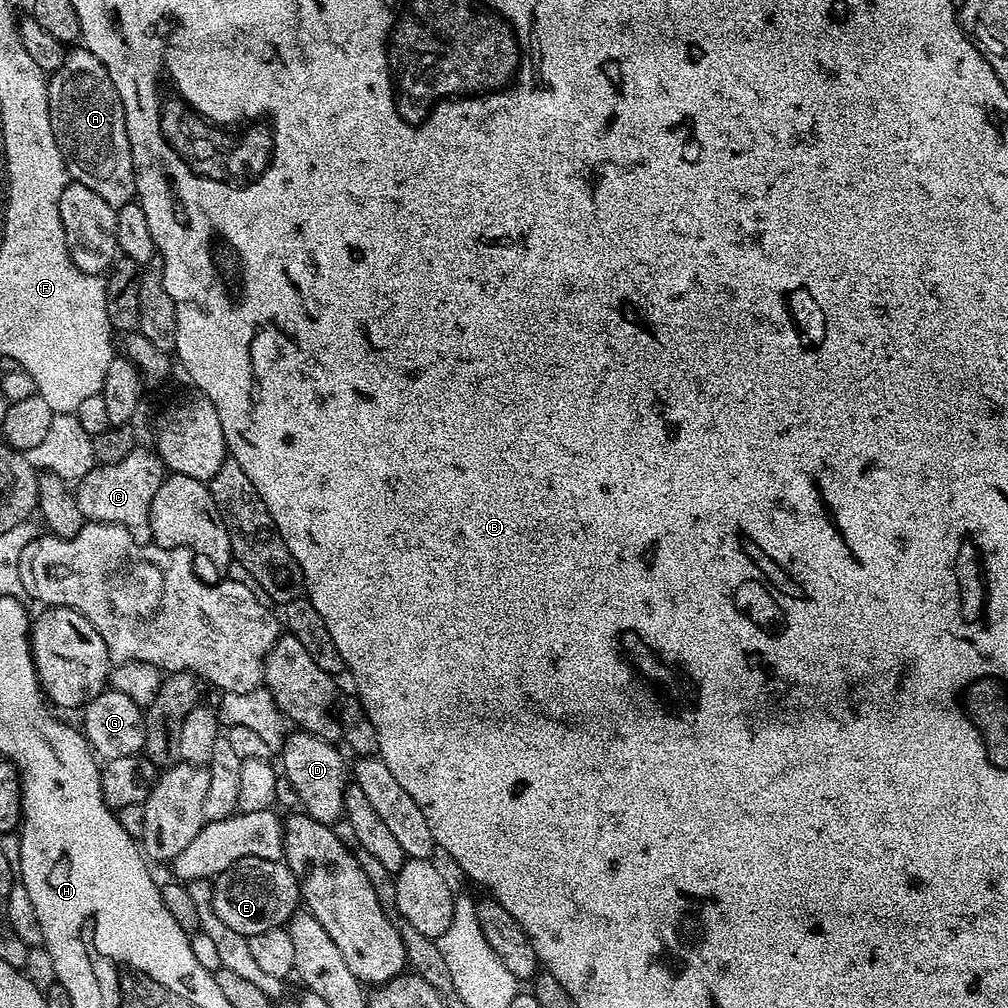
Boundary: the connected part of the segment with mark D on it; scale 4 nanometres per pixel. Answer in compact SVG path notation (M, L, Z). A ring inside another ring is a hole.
M296 730L287 737L282 749L283 775L288 776L290 782L294 784L303 811L318 822L329 826L339 825L345 815L344 794L350 780L350 772L346 764L344 768L344 756L336 747L337 745L331 740L323 740L321 736Z

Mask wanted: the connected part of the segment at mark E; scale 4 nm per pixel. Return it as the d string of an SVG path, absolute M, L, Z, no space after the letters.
M244 857L216 874L211 886L214 914L218 914L218 918L226 922L230 930L234 930L234 934L247 937L266 934L266 930L284 928L302 904L300 881L283 859Z

